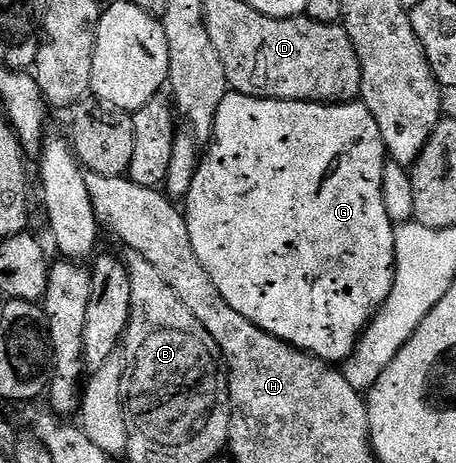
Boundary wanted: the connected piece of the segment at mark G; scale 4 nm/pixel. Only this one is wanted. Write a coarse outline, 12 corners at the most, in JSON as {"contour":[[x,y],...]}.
{"contour":[[230,91],[184,198],[224,303],[345,362],[394,286],[358,99]]}

